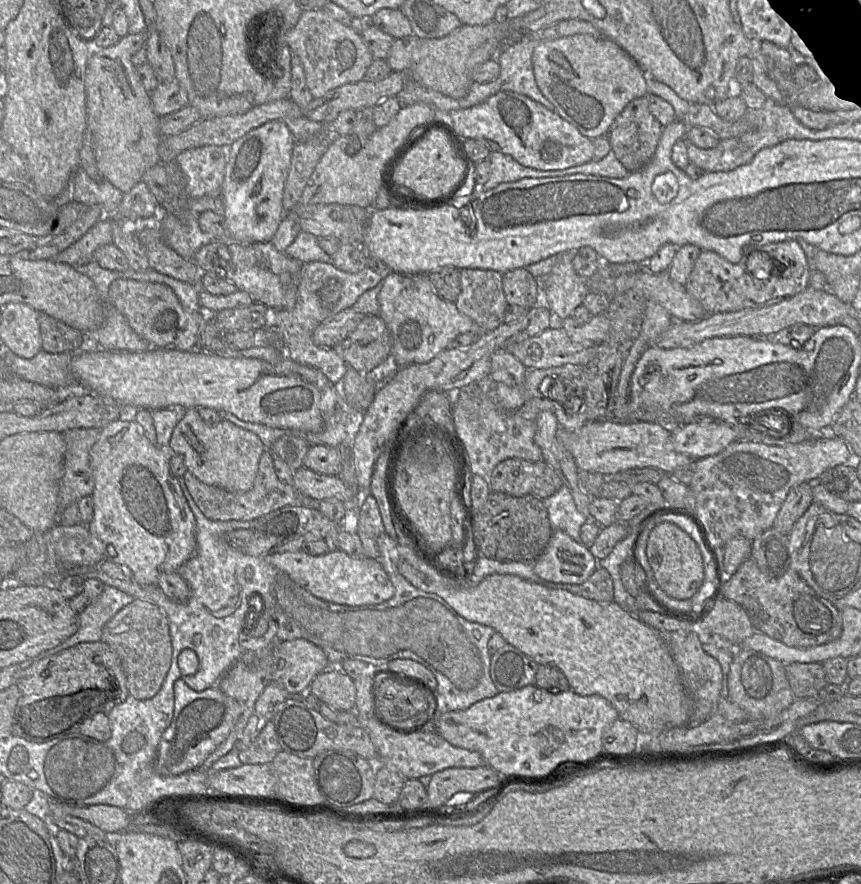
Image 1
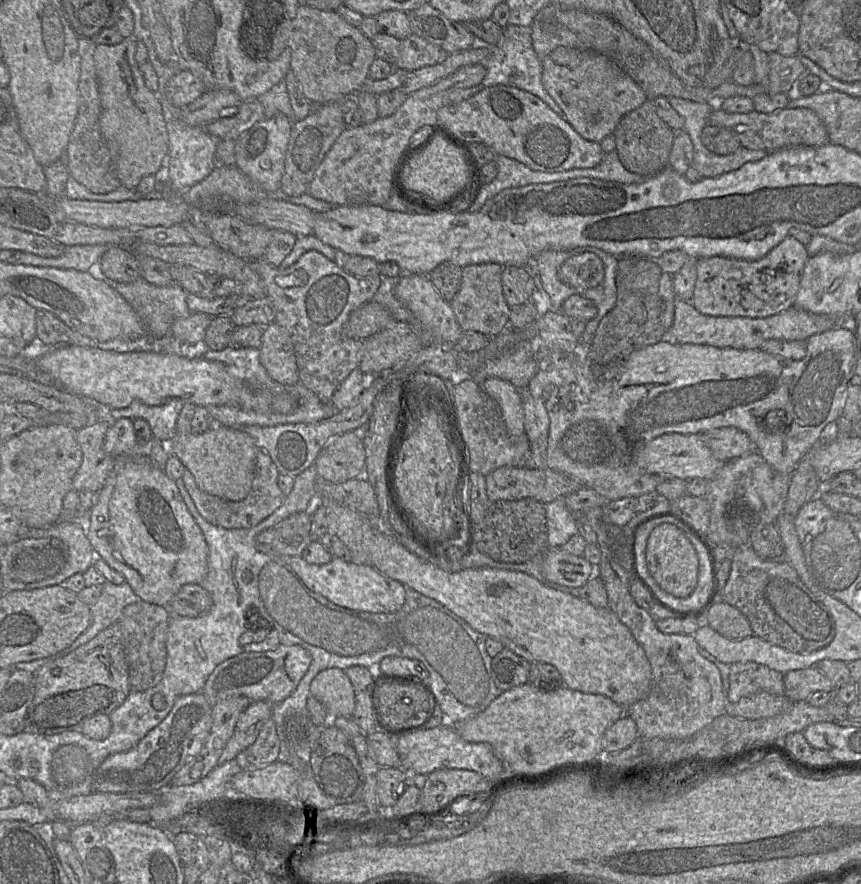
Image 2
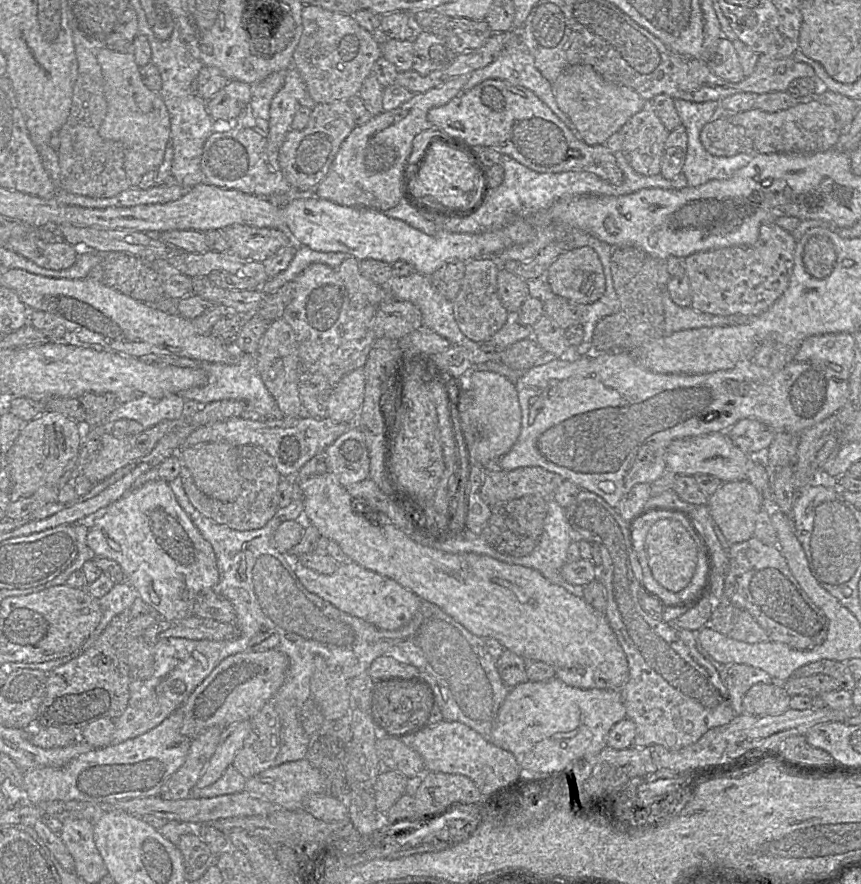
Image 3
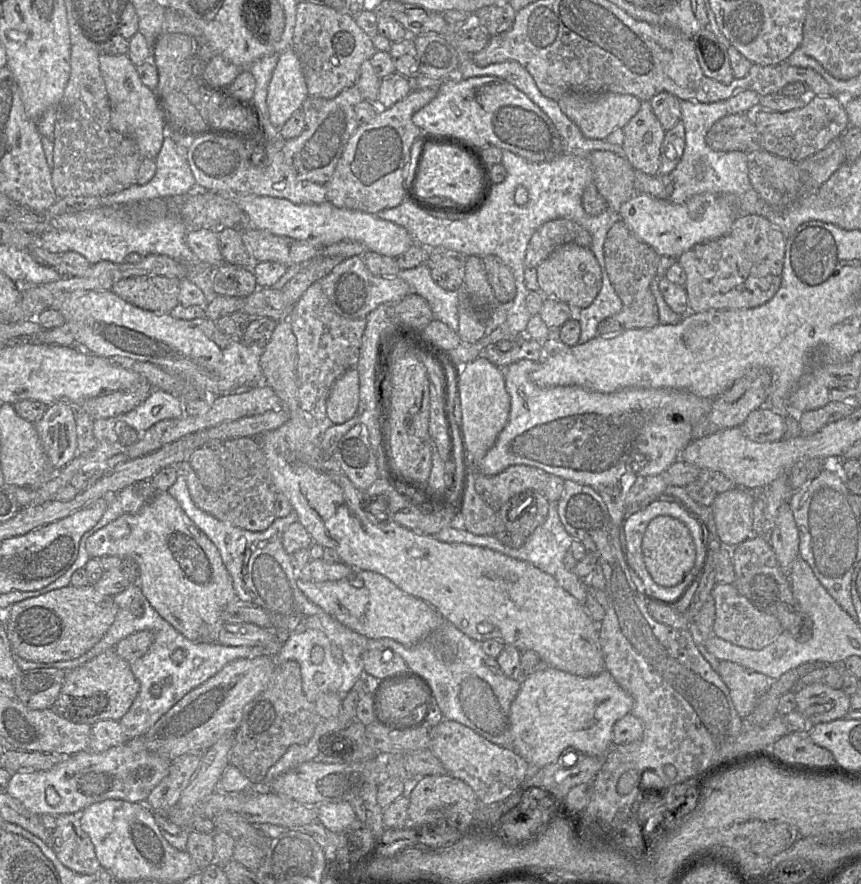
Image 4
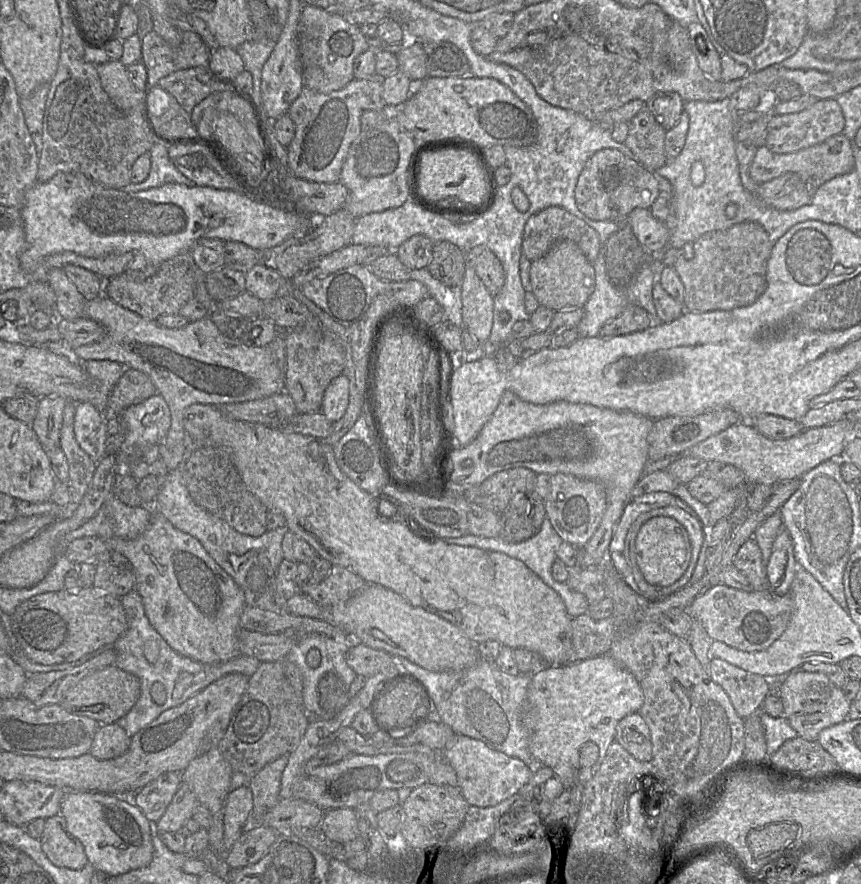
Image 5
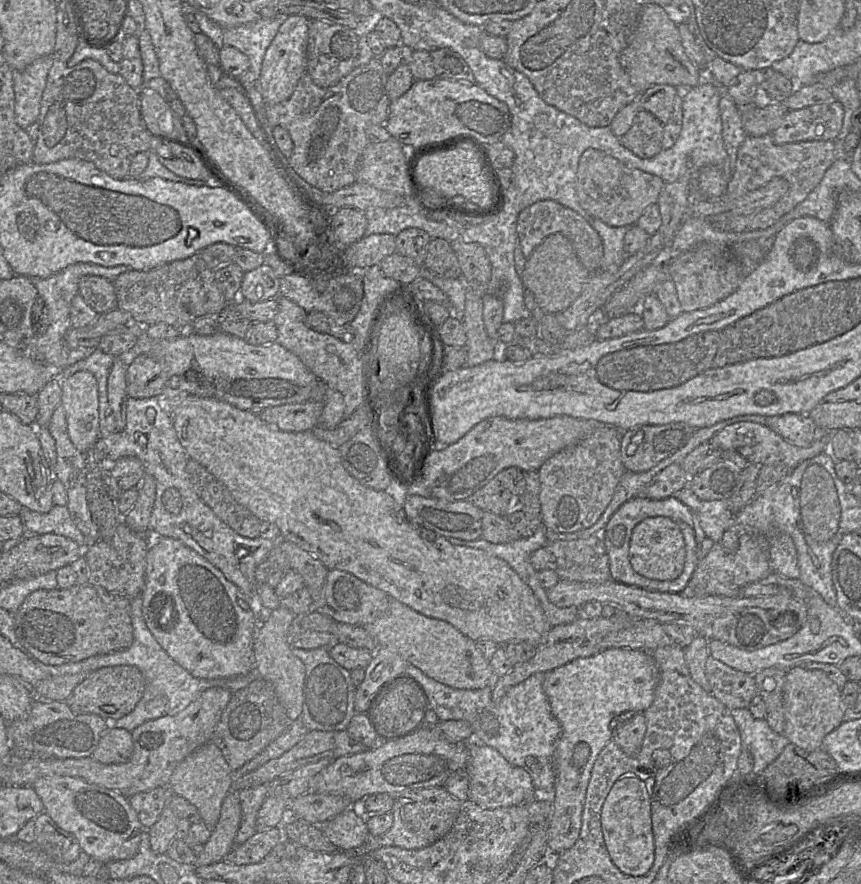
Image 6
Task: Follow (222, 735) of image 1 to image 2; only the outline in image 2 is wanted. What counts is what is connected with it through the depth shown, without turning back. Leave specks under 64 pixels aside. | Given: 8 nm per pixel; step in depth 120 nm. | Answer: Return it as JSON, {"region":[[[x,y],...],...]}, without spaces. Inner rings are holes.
{"region":[[[203,693],[180,696],[168,716],[131,750],[108,756],[94,774],[93,792],[157,792],[168,786],[185,763],[197,756],[212,726],[212,707]]]}

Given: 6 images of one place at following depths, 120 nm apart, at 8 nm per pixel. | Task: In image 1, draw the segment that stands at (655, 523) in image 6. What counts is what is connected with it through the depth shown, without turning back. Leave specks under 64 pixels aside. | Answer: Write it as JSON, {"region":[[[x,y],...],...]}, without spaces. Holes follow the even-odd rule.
{"region":[[[670,523],[657,525],[649,535],[646,555],[658,586],[667,596],[687,600],[701,587],[704,567],[700,551],[688,534],[677,526]]]}

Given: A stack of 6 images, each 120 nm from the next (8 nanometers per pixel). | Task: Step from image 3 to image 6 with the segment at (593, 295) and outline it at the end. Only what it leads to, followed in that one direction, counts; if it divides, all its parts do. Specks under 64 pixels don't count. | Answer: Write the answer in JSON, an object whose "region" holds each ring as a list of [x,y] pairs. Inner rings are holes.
{"region":[[[562,234],[546,238],[526,261],[522,282],[533,292],[540,313],[557,313],[567,309],[580,295],[591,273],[580,263],[571,242]]]}

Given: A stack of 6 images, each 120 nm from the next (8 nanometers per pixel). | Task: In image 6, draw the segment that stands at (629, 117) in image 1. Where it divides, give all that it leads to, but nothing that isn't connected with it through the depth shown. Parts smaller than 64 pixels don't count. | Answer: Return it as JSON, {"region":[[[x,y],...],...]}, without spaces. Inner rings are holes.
{"region":[[[639,110],[628,132],[620,138],[624,147],[643,159],[660,153],[664,124],[646,110]]]}

